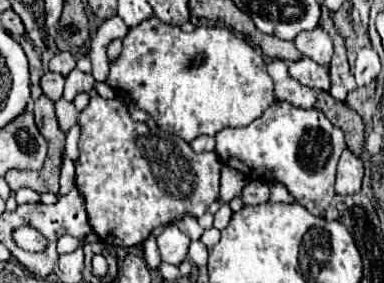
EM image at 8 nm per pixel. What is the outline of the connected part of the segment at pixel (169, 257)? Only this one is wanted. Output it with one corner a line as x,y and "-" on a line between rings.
168,225
158,235
158,249
164,263
180,265
188,255
188,245
190,245
188,235
184,235
176,225

